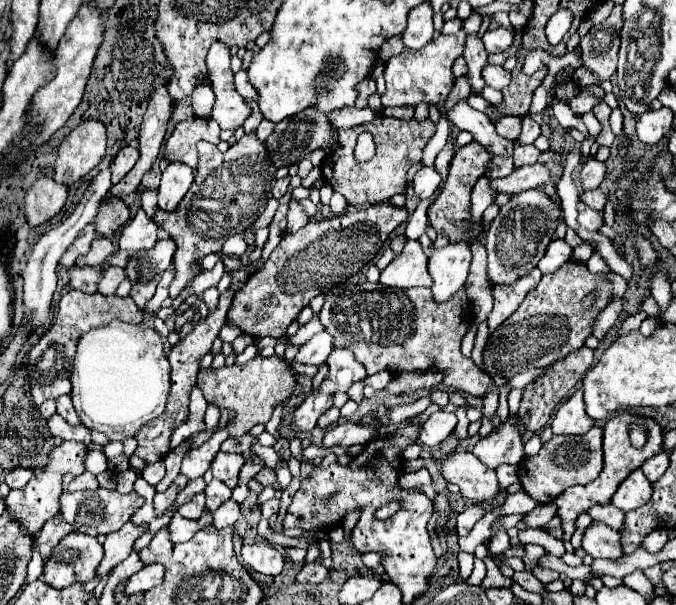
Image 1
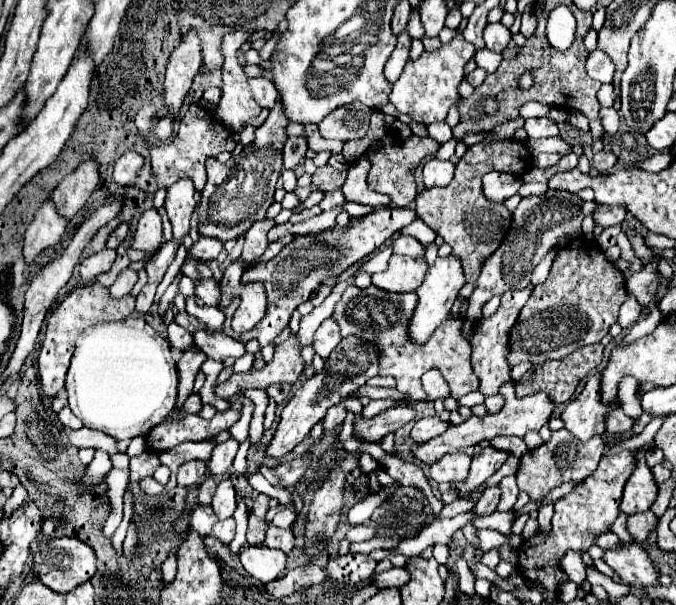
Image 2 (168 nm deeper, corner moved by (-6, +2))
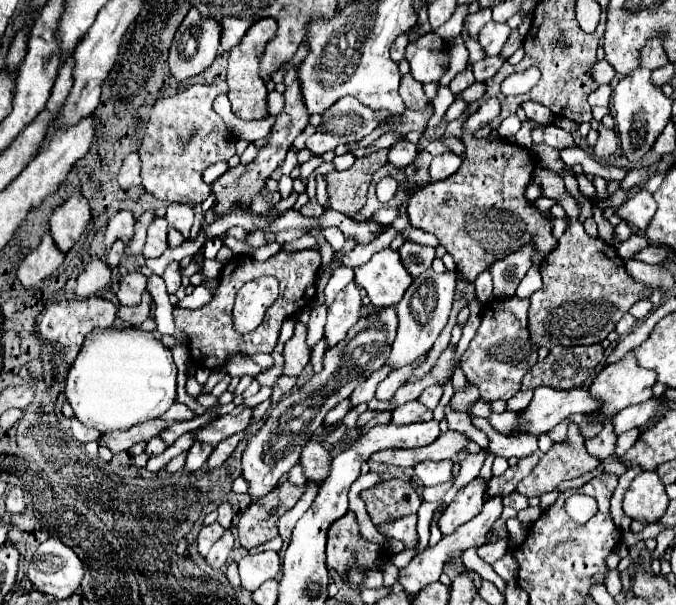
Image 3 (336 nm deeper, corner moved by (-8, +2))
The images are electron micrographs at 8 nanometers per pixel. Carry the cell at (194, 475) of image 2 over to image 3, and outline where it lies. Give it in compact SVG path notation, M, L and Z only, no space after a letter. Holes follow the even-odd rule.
M194 443L186 455L186 465L184 465L184 471L188 473L196 473L198 469L204 467L204 463L208 461L212 453L212 445L202 445L202 443Z

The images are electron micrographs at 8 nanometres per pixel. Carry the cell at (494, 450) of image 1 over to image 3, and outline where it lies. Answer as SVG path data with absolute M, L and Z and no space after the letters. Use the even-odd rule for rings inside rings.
M474 477L468 485L464 485L456 497L452 499L452 503L448 503L448 507L444 509L438 525L440 531L452 533L456 527L460 527L462 523L470 521L472 517L476 517L484 505L484 489L486 489L486 481L482 477Z

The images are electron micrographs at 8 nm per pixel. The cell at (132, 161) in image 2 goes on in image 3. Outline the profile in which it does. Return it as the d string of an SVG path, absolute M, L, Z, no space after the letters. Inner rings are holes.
M130 153L124 159L122 169L118 173L118 185L122 189L130 189L130 187L140 185L140 157L138 157L138 153Z

